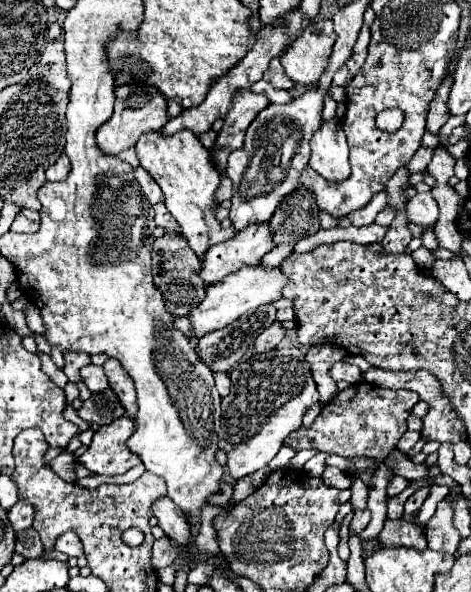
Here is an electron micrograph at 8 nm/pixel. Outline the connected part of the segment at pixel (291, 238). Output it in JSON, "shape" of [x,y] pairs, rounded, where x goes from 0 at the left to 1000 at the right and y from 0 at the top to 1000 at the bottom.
{"shape":[[[635,314],[626,324],[605,331],[597,338],[584,365],[567,375],[580,389],[575,402],[584,405],[584,416],[601,412],[626,412],[631,405],[648,399],[665,399],[677,392],[677,351],[665,338],[665,328],[648,321],[648,314]]]}

